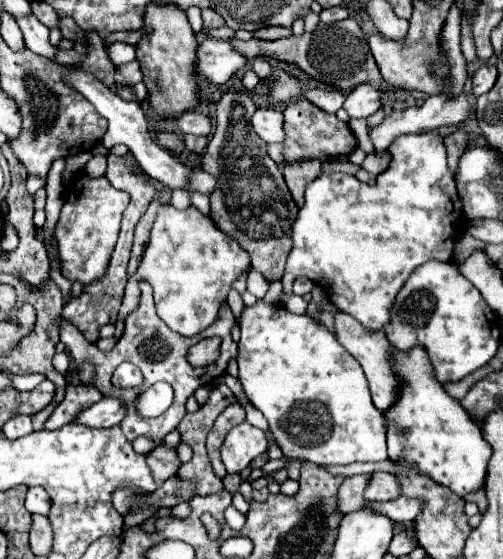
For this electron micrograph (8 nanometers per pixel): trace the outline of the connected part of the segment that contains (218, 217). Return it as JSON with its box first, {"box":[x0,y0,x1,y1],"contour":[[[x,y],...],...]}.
{"box":[203,89,299,283],"contour":[[[229,89],[219,99],[217,129],[203,155],[203,169],[217,179],[217,187],[211,193],[213,223],[229,237],[235,237],[251,255],[251,267],[273,283],[281,279],[287,255],[293,249],[291,225],[299,209],[277,163],[267,155],[267,143],[259,141],[251,129],[249,119],[255,109],[257,107],[245,89]]]}

